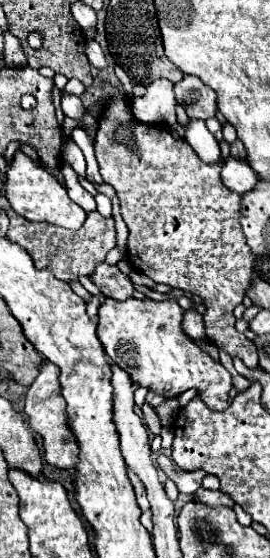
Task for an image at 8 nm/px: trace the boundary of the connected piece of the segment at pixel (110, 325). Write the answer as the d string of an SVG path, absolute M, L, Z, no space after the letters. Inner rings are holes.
M105 299L99 307L97 337L105 353L129 373L131 381L167 399L195 389L211 411L225 411L231 393L231 375L181 331L183 309L173 301Z

